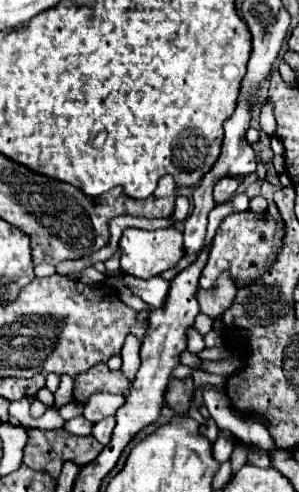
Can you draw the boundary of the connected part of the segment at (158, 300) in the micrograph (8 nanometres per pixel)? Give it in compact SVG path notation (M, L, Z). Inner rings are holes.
M120 276L120 278L106 278L106 284L114 286L114 288L130 288L136 296L140 296L146 304L150 304L152 308L156 306L164 306L166 302L166 296L168 296L168 290L170 290L170 282L156 276L152 280L136 280L134 276Z

